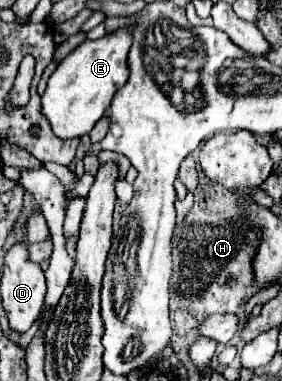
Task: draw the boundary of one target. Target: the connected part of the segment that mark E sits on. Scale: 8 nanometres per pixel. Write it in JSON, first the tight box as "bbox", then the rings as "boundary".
{"bbox":[42,24,136,138],"boundary":[[[130,24],[98,40],[84,40],[52,72],[48,88],[42,94],[42,114],[50,120],[52,130],[58,138],[84,136],[104,116],[116,90],[120,90],[126,84],[126,78],[130,76],[126,58],[134,38],[134,30],[136,24]]]}

